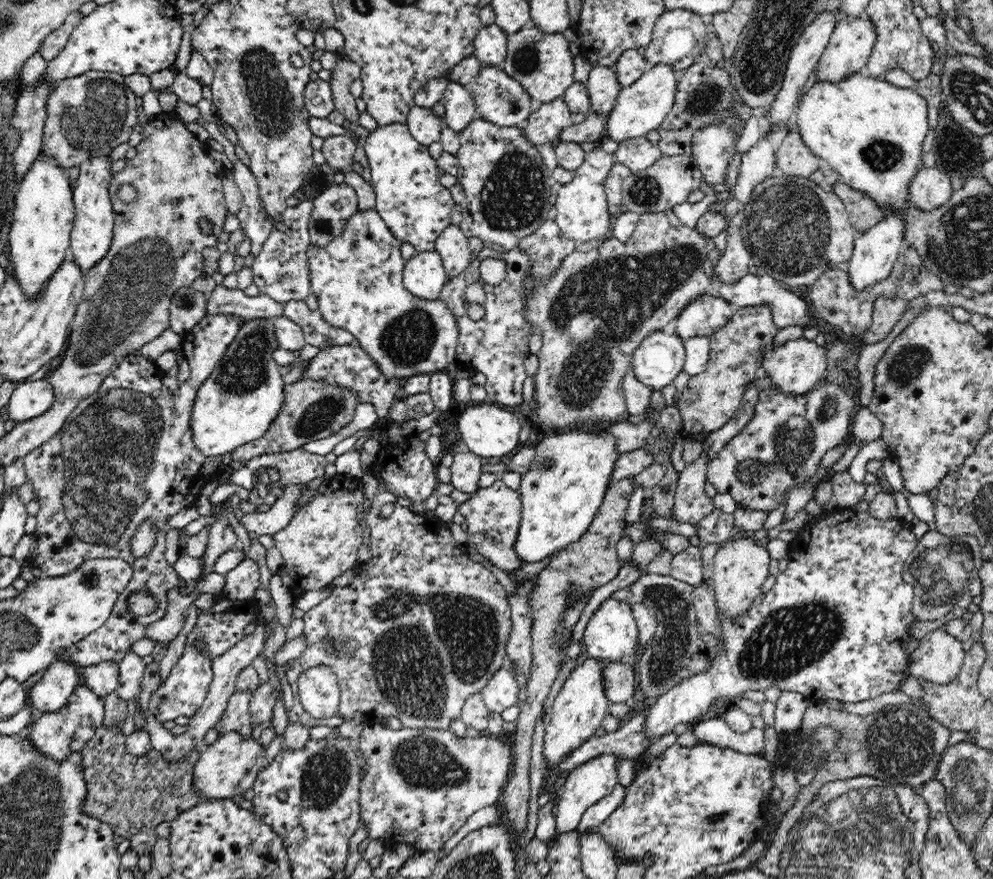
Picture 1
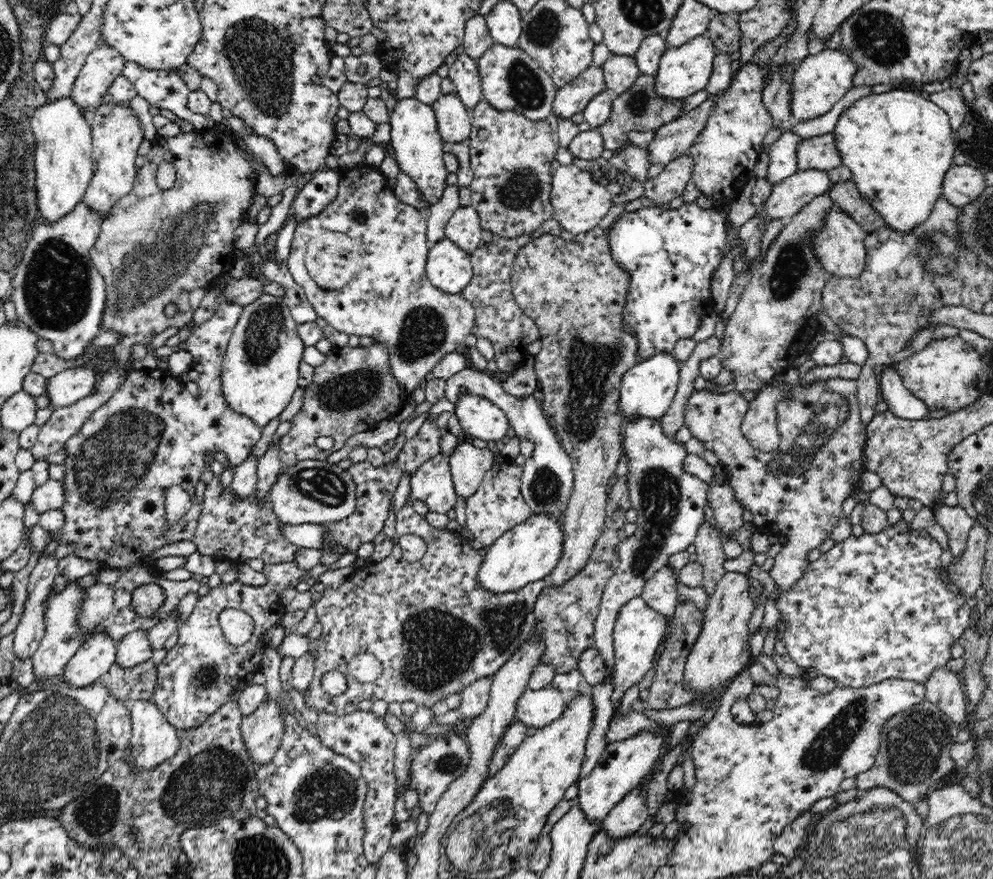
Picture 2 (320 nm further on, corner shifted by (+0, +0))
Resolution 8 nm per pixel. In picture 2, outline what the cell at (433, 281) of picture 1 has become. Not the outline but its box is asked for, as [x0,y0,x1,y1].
[427,239,474,294]

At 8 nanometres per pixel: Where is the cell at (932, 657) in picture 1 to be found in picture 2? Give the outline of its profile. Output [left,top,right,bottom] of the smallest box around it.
[924,667,969,726]

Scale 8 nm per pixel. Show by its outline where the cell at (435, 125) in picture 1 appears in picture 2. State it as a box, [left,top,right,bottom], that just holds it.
[433,92,472,142]

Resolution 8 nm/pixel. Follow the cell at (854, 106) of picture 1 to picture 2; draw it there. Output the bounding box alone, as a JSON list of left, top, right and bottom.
[833,87,956,232]

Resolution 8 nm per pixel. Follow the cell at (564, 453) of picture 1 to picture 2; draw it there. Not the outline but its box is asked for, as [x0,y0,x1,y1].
[476,514,561,595]

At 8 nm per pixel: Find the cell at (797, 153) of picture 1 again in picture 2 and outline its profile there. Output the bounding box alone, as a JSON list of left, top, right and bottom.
[797,133,844,170]

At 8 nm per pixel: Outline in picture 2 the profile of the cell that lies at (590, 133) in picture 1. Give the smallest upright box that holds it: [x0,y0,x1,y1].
[597,74,686,151]

